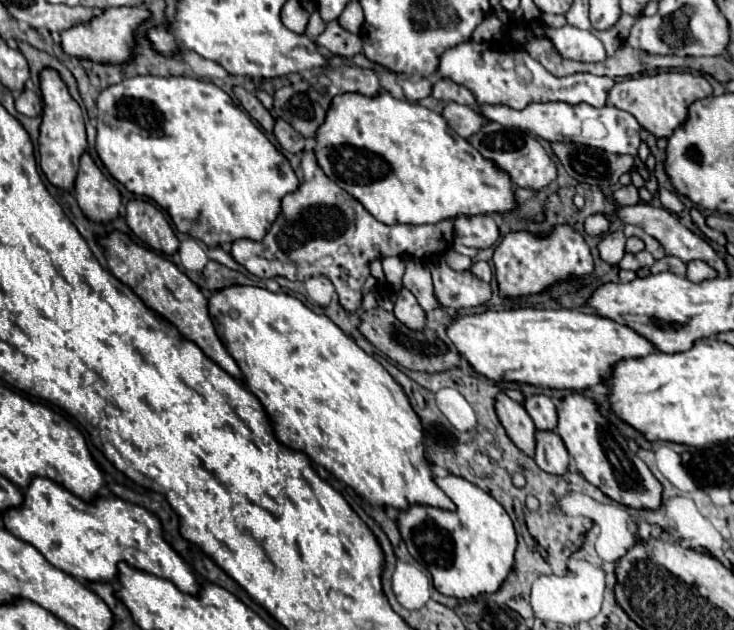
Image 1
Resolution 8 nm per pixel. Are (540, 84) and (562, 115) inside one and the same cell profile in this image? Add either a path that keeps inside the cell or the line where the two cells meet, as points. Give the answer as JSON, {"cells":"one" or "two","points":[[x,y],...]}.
{"cells":"two","points":[[508,107],[521,111],[528,108],[529,104],[534,103],[565,103],[569,104],[570,107],[585,103],[595,108],[601,108]]}

